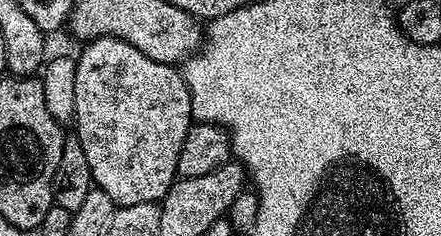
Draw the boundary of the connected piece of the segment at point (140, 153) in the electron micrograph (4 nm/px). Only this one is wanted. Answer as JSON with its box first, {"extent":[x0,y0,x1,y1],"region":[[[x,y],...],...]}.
{"extent":[72,35,194,207],"region":[[[104,35],[84,44],[81,55],[76,56],[75,109],[72,122],[77,123],[75,137],[87,153],[87,165],[91,169],[94,184],[117,207],[139,205],[140,203],[160,204],[171,185],[178,178],[179,149],[183,149],[183,137],[187,137],[194,122],[191,109],[191,93],[185,84],[184,74],[176,66],[151,61],[135,45]]]}

